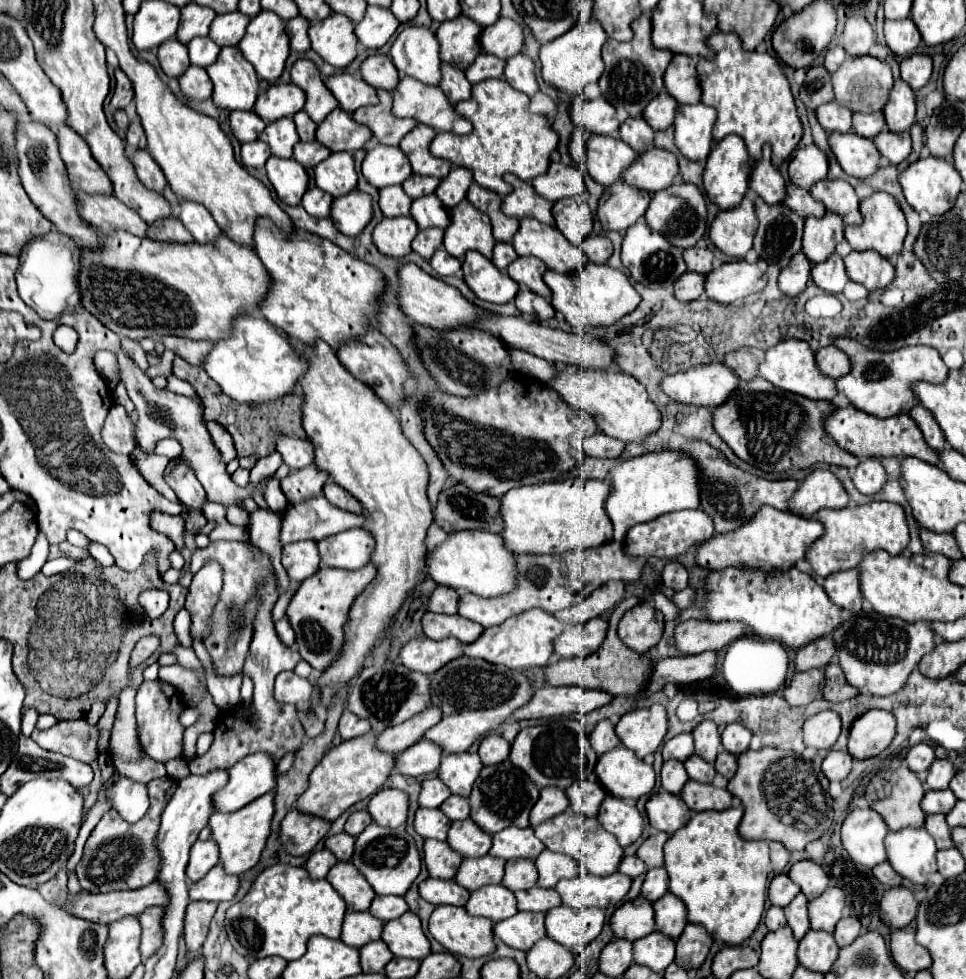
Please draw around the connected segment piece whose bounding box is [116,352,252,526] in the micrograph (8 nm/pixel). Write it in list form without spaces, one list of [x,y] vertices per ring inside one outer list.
[[[118,352],[116,354],[118,358],[118,364],[120,364],[120,380],[124,380],[126,388],[128,388],[128,396],[130,400],[134,402],[136,406],[136,412],[138,412],[138,440],[140,440],[140,448],[146,452],[146,454],[152,454],[152,448],[156,446],[156,442],[164,440],[164,438],[176,438],[180,440],[182,448],[184,448],[184,458],[190,462],[192,470],[196,472],[196,478],[200,480],[200,484],[204,486],[206,490],[206,496],[208,500],[212,502],[222,502],[226,508],[228,508],[228,514],[226,514],[226,520],[230,524],[240,524],[240,526],[248,526],[248,512],[240,506],[240,502],[248,496],[252,496],[252,488],[238,488],[228,472],[226,472],[226,466],[220,462],[220,456],[218,452],[214,450],[212,442],[210,442],[210,434],[206,432],[206,424],[202,420],[202,408],[198,402],[186,398],[186,396],[178,396],[174,392],[168,392],[166,388],[160,390],[156,388],[150,378],[146,378],[146,374],[124,354],[124,352]]]

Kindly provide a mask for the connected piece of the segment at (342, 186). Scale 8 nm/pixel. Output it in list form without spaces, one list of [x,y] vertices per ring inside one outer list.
[[[334,152],[314,168],[316,186],[334,198],[352,192],[356,188],[356,180],[358,174],[354,170],[354,158],[348,152]]]

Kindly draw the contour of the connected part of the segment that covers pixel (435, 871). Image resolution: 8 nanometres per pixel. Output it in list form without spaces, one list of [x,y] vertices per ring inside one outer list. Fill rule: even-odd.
[[[426,840],[424,842],[424,862],[432,878],[450,880],[456,876],[462,856],[450,848],[448,842]]]

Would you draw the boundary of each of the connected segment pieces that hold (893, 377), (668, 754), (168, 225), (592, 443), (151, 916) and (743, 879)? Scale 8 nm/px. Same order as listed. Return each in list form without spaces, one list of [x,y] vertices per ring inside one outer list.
[[[850,336],[836,338],[834,346],[846,352],[850,358],[850,372],[836,380],[838,392],[842,392],[850,400],[850,404],[856,406],[858,410],[864,410],[866,414],[872,414],[878,418],[900,414],[904,404],[916,404],[916,398],[912,398],[912,392],[908,390],[912,382],[924,380],[924,382],[940,384],[948,376],[946,364],[942,362],[938,350],[932,346],[904,346],[900,350],[894,350],[890,354],[890,360],[888,360],[888,354],[870,350]]]
[[[678,734],[674,738],[670,738],[664,748],[662,748],[662,756],[664,760],[670,760],[670,758],[676,758],[680,762],[684,762],[686,758],[690,758],[694,752],[694,740],[692,740],[692,734]]]
[[[170,216],[170,218],[160,218],[152,224],[148,224],[146,236],[152,240],[160,240],[160,242],[192,242],[192,234],[188,234],[188,230],[184,228],[184,224]]]
[[[596,432],[592,436],[588,436],[584,442],[582,442],[582,448],[584,448],[584,454],[586,456],[594,456],[594,458],[618,458],[624,450],[624,442],[622,440],[616,440],[616,438],[610,438],[602,432]]]
[[[150,906],[146,908],[140,916],[138,922],[142,926],[142,938],[140,938],[140,954],[142,960],[150,958],[160,948],[160,906]]]
[[[732,806],[722,812],[698,812],[690,822],[672,834],[664,846],[666,872],[670,878],[670,892],[676,894],[688,908],[688,922],[702,924],[712,938],[726,944],[738,946],[752,936],[756,930],[766,902],[768,872],[770,872],[770,848],[764,840],[744,840],[738,834],[738,824],[742,820],[744,806]]]

